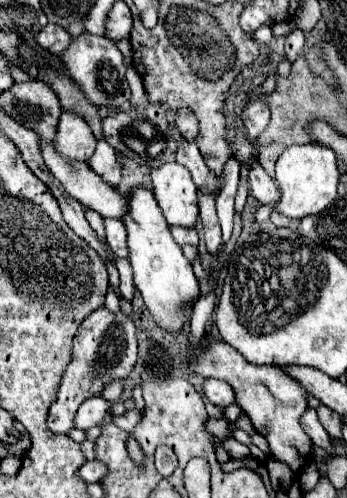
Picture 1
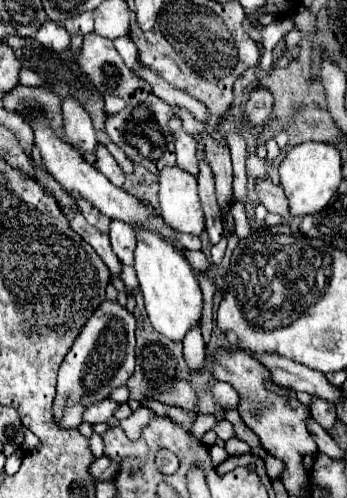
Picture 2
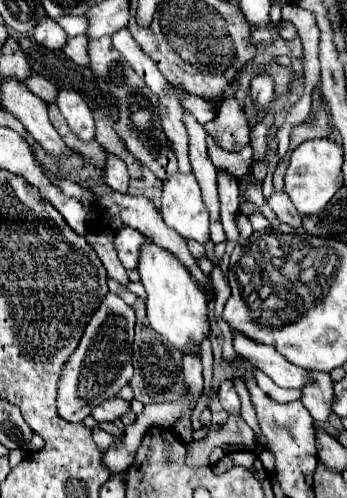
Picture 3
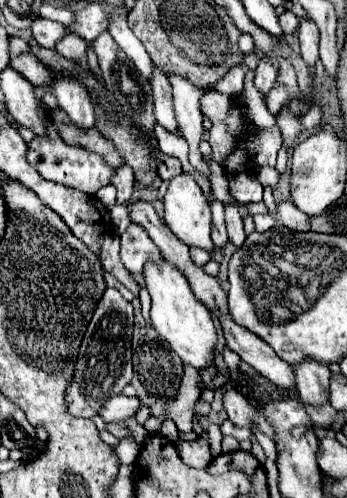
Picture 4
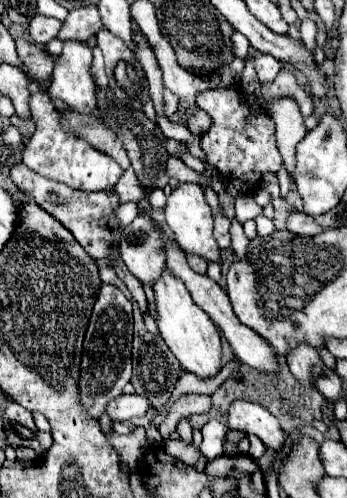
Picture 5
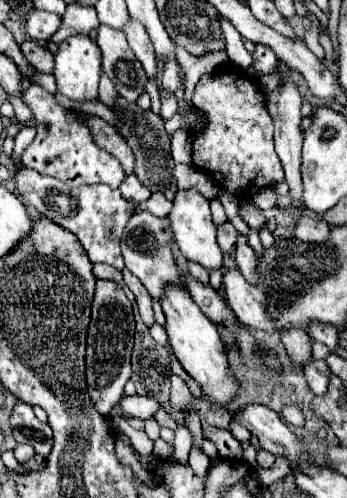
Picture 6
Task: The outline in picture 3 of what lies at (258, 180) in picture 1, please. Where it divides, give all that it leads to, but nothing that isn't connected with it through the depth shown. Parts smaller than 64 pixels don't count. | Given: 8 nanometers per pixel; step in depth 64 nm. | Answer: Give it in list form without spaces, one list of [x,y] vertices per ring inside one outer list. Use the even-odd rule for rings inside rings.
[[[286,192],[280,194],[272,194],[270,200],[266,200],[268,206],[276,212],[278,220],[284,224],[290,224],[292,228],[300,228],[302,226],[302,214],[296,212],[296,208],[292,206],[292,200],[288,198]]]

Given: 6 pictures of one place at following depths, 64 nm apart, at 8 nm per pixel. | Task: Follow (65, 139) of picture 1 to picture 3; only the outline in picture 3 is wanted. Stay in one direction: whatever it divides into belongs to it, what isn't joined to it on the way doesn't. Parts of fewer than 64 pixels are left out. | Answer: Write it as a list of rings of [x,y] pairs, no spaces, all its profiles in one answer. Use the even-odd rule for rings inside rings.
[[[62,88],[58,90],[58,100],[56,100],[60,112],[68,120],[70,130],[80,136],[80,140],[92,140],[94,138],[94,118],[92,110],[88,108],[86,100],[82,98],[80,92]]]

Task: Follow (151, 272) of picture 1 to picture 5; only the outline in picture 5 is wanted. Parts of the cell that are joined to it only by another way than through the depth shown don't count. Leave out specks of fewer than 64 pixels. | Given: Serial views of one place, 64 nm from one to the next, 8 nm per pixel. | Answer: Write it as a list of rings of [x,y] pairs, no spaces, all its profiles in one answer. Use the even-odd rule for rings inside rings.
[[[166,272],[156,284],[154,284],[154,296],[156,296],[156,308],[158,308],[158,328],[160,336],[172,350],[172,354],[180,360],[182,368],[186,372],[196,374],[198,378],[214,378],[222,370],[222,344],[220,334],[216,332],[214,322],[198,308],[186,290],[184,282]]]

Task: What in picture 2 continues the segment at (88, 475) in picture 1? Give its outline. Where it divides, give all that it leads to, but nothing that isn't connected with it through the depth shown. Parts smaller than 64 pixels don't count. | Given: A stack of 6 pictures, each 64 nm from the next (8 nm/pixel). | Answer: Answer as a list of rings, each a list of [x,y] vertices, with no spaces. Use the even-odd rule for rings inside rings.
[[[100,456],[92,466],[90,466],[90,474],[96,478],[96,480],[108,480],[108,478],[114,478],[118,474],[120,466],[110,458],[110,456]]]

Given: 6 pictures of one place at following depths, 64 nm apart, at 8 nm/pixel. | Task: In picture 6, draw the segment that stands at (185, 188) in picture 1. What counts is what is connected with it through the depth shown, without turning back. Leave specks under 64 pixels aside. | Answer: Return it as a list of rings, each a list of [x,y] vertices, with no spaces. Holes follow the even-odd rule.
[[[180,190],[176,194],[176,198],[174,198],[174,208],[168,214],[168,218],[172,220],[172,230],[174,230],[176,244],[178,244],[180,252],[184,254],[186,260],[198,262],[206,270],[224,268],[222,250],[220,250],[220,246],[216,242],[216,224],[212,222],[212,216],[210,216],[210,204],[200,192],[196,192],[196,190]]]

